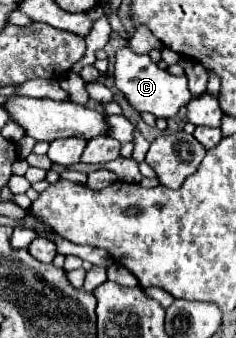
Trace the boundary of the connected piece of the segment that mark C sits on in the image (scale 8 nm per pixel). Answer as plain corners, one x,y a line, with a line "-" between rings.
128,43
120,49
116,49
116,63
114,63
114,83
116,87
126,95
130,105
142,113
150,111
156,117
172,117
178,113
180,107
184,107
192,99
192,91
188,89
186,75
176,77
168,71
160,69
148,55
136,53

